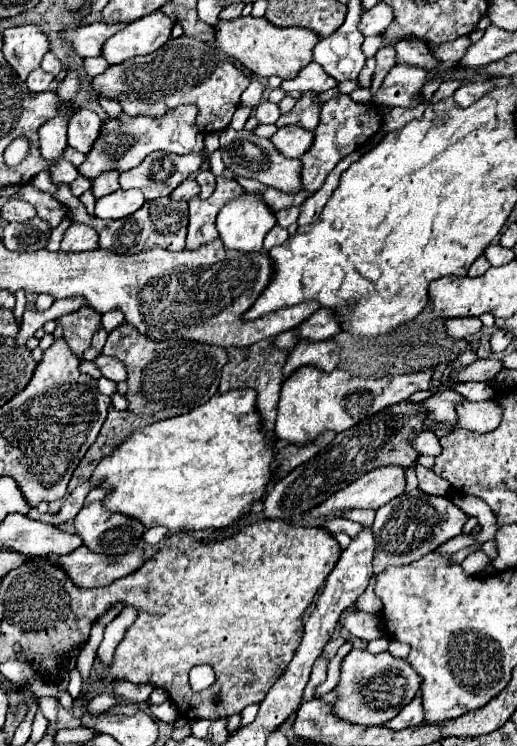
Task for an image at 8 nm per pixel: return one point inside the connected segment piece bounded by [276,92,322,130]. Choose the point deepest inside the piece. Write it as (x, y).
(306, 113)

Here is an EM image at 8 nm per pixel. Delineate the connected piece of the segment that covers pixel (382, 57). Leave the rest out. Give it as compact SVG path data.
M386 46L386 48L382 48L382 50L378 50L376 52L376 70L374 70L374 74L372 74L372 81L370 90L372 94L371 102L374 101L374 94L380 88L384 76L390 72L390 68L396 64L396 50L394 50L394 46Z

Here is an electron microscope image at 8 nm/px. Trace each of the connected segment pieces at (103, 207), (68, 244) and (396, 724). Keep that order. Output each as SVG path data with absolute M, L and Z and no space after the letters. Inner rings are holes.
M116 190L100 200L96 200L98 218L124 218L136 212L144 204L144 194L140 190Z
M74 222L64 232L64 240L62 240L64 252L84 252L84 250L96 250L96 248L98 248L98 236L94 228Z
M416 696L398 716L394 716L392 720L386 722L386 726L390 730L404 730L410 726L420 726L424 722L424 710L422 710L422 700L420 696Z

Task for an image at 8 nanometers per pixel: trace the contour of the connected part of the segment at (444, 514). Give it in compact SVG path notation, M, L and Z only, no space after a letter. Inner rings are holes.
M422 490L404 492L396 496L380 510L376 510L376 518L372 524L376 552L374 552L374 576L384 572L388 566L406 566L420 560L424 554L436 550L442 542L462 534L462 526L468 516L454 506L448 498L442 496L426 496Z

